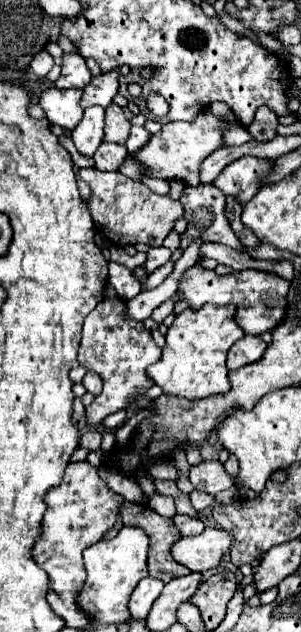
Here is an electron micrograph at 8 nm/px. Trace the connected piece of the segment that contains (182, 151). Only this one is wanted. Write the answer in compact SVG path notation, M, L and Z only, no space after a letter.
M206 110L202 112L202 116L198 116L198 120L164 124L160 132L150 136L148 144L144 144L140 150L132 154L132 158L142 166L144 174L150 178L162 178L162 180L184 178L188 184L200 184L198 168L202 160L210 156L210 152L222 146L222 130L224 130L224 122Z

